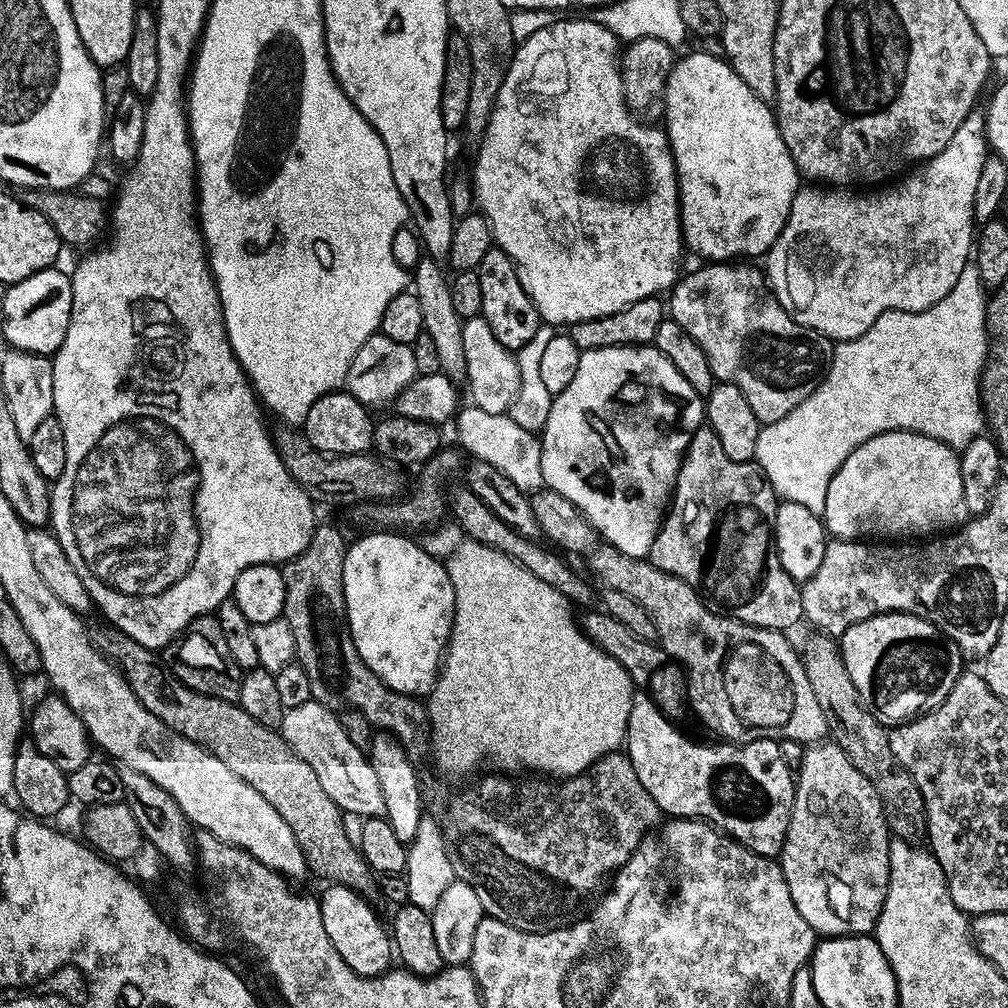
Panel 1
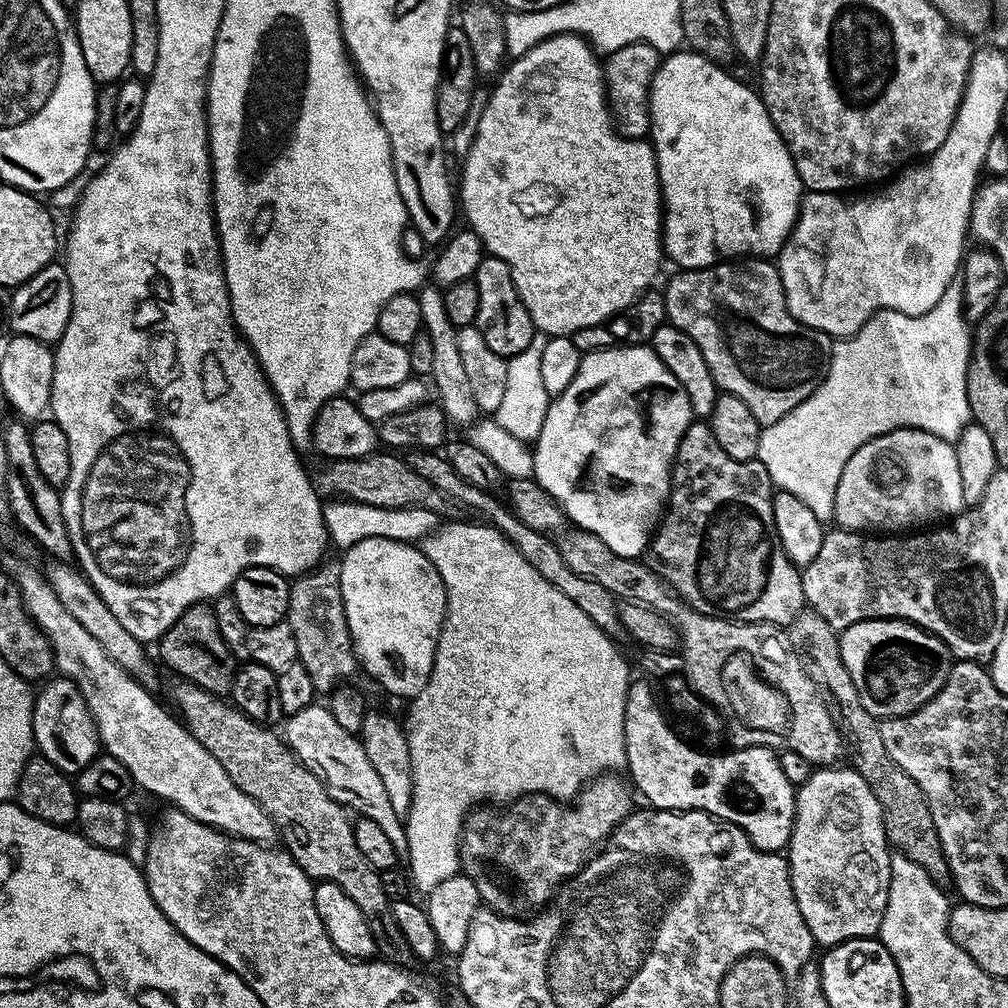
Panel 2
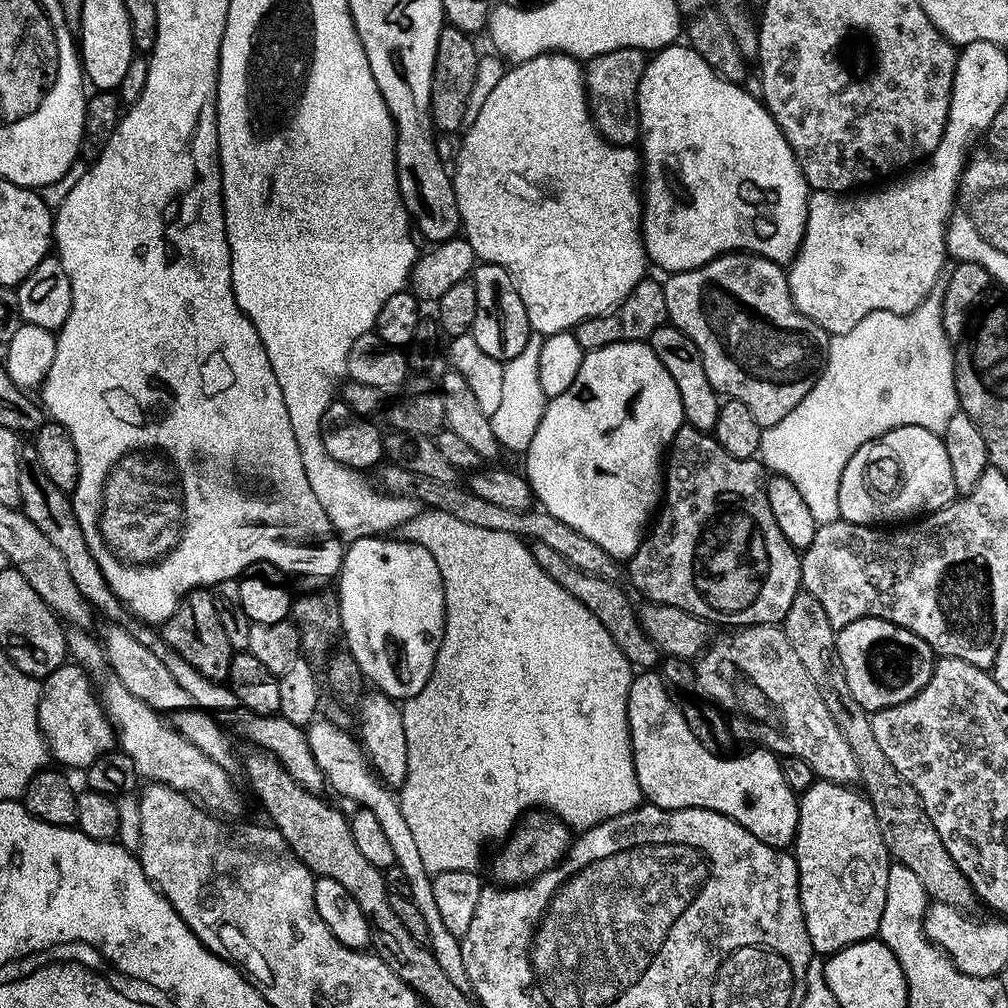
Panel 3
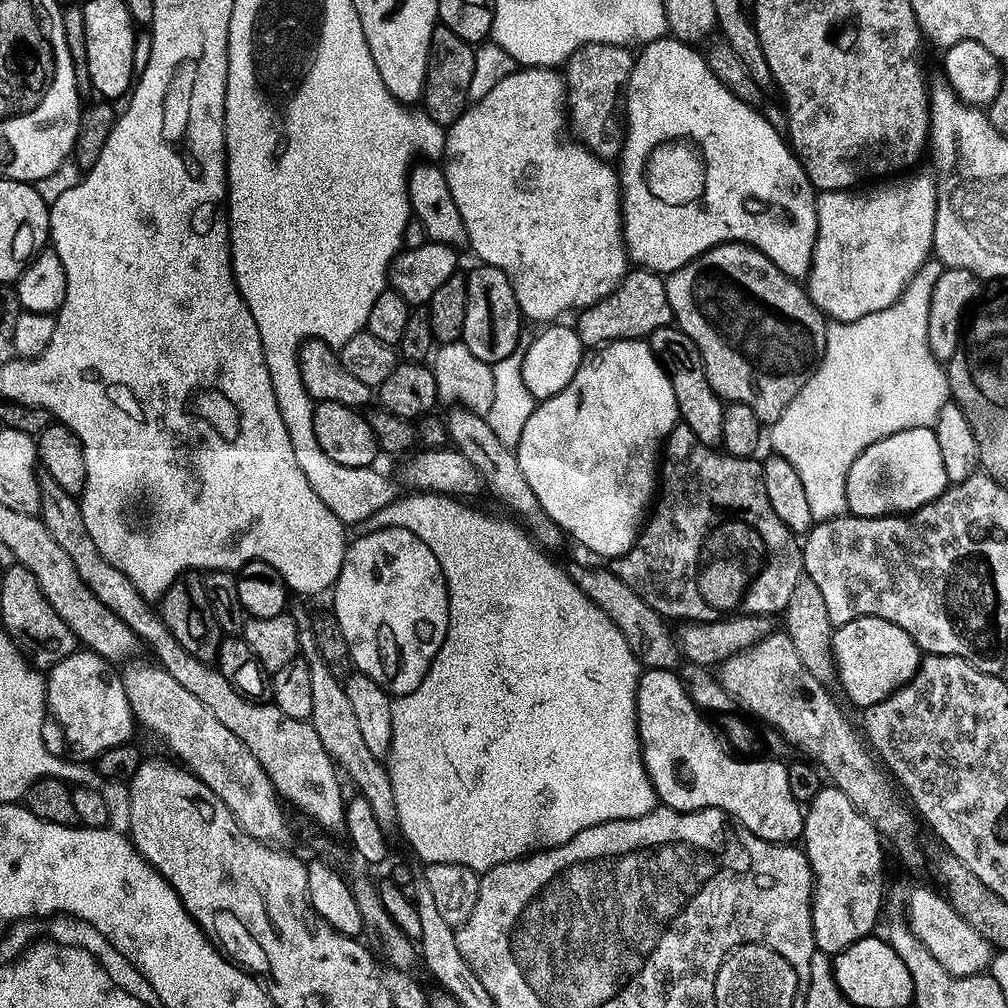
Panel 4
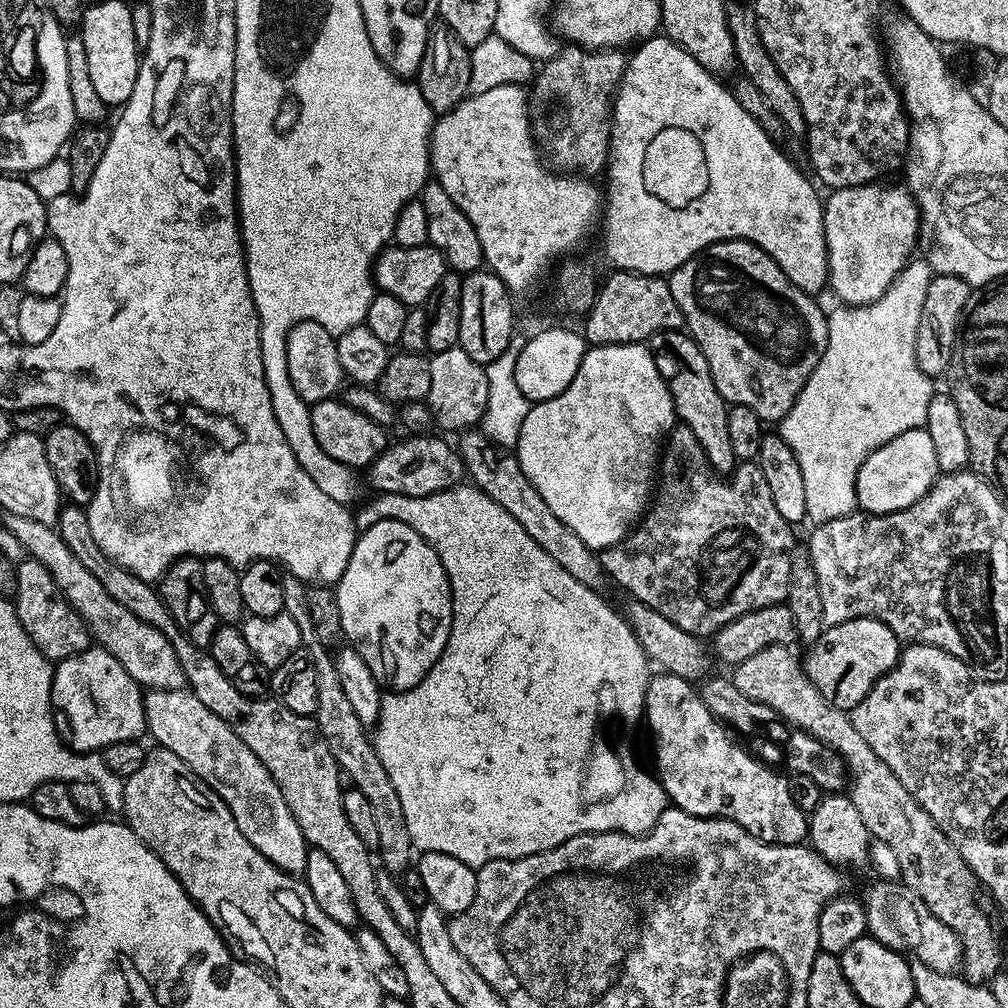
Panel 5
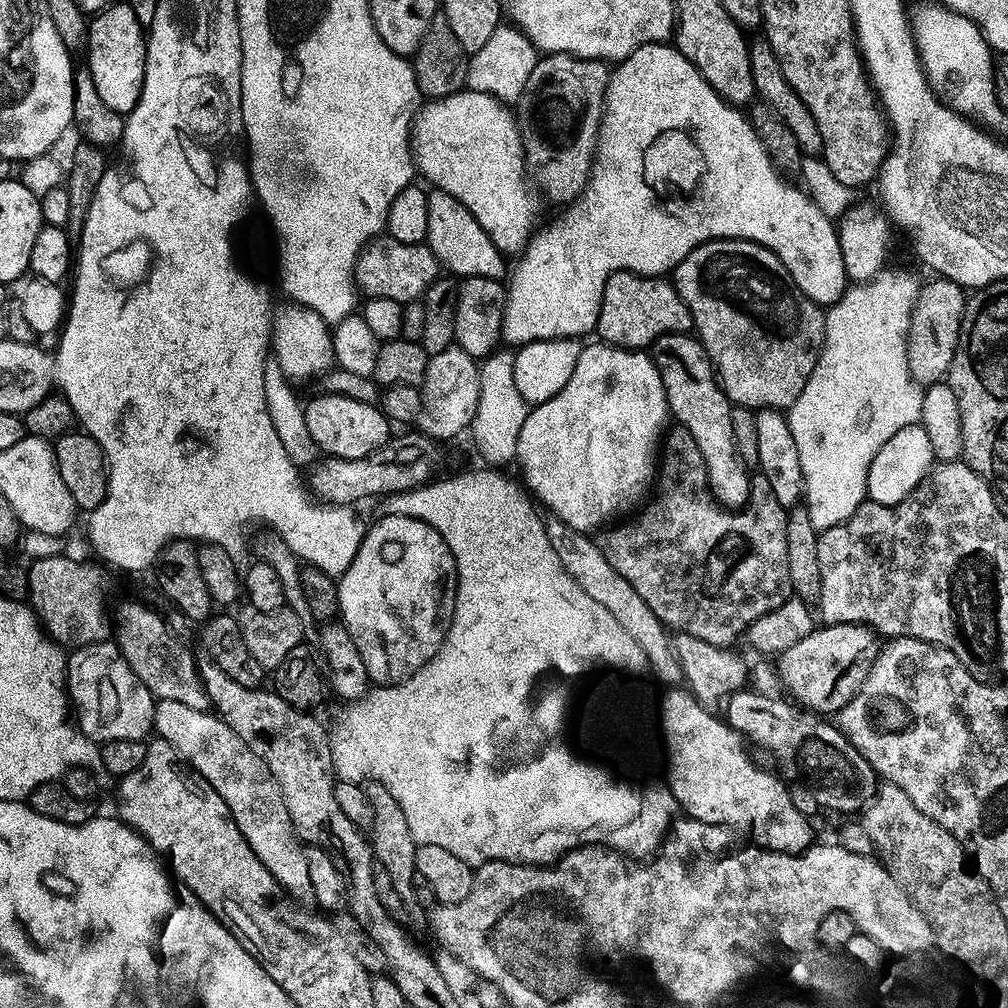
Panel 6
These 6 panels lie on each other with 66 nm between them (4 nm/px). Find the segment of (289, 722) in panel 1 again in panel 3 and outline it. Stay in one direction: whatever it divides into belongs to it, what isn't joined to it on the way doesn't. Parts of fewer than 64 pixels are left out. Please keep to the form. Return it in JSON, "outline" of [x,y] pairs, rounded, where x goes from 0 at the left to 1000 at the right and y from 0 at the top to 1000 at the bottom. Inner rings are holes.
{"outline":[[[314,712],[305,719],[306,735],[308,736],[308,748],[312,748],[312,756],[319,764],[321,773],[326,783],[330,782],[337,790],[350,794],[350,799],[367,804],[374,810],[375,815],[379,815],[379,823],[383,832],[391,842],[392,860],[397,861],[401,873],[405,876],[404,888],[408,889],[411,899],[419,903],[419,911],[423,911],[423,923],[427,930],[427,939],[431,950],[435,952],[435,958],[446,966],[446,974],[450,978],[463,981],[465,979],[462,958],[458,954],[457,930],[446,927],[442,918],[438,916],[438,907],[435,907],[435,899],[431,899],[431,879],[429,869],[419,859],[419,851],[415,847],[415,839],[407,824],[407,818],[403,812],[399,812],[397,795],[391,789],[390,783],[382,780],[371,769],[356,737],[344,729],[344,725],[338,724],[329,718],[324,712]]]}

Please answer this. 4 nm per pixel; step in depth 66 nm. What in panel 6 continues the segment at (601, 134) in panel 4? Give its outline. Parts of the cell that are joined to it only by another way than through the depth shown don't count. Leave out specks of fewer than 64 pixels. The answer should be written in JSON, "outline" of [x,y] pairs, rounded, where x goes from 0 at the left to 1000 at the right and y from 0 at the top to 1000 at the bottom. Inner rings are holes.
{"outline":[[[545,52],[533,59],[530,69],[526,69],[526,77],[522,77],[522,85],[518,93],[510,101],[510,114],[512,124],[516,130],[516,144],[520,150],[520,165],[526,176],[527,182],[538,191],[539,197],[554,198],[557,202],[566,200],[579,189],[583,182],[583,173],[587,169],[587,156],[591,154],[591,134],[595,131],[595,116],[599,113],[599,93],[603,88],[605,67],[598,60],[582,60],[576,56],[566,56],[561,52]]]}

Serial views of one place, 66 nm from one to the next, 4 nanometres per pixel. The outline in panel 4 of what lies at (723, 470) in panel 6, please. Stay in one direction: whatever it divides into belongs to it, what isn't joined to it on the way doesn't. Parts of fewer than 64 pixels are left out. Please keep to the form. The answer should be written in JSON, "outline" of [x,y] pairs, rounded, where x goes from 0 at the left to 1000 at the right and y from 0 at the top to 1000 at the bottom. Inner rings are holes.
{"outline":[[[670,323],[649,327],[641,334],[641,339],[647,344],[647,350],[651,352],[651,356],[655,358],[655,362],[665,375],[671,392],[674,416],[683,421],[685,427],[688,427],[691,437],[695,437],[698,440],[713,441],[716,435],[718,401],[700,375],[692,343],[688,343],[685,334]]]}

